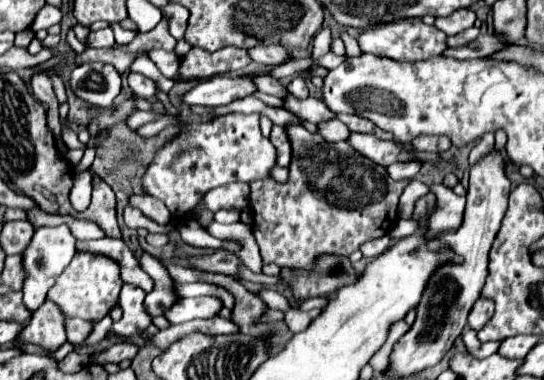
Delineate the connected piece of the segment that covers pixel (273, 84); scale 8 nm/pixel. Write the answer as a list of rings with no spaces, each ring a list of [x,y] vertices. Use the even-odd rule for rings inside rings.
[[[258,77],[256,85],[262,93],[268,93],[268,95],[274,95],[274,97],[280,97],[280,99],[286,97],[286,93],[288,93],[286,87],[280,85],[280,81],[274,79],[274,77]]]

